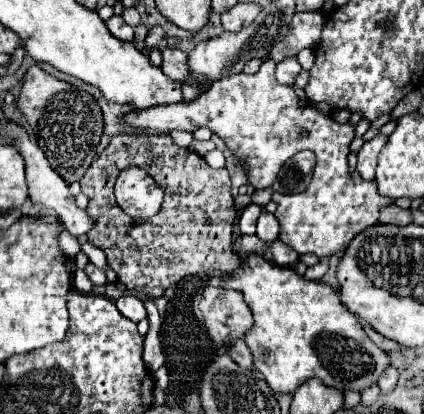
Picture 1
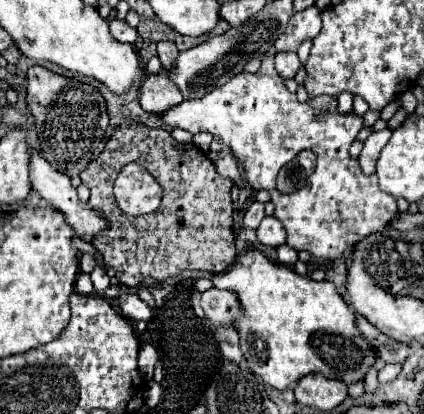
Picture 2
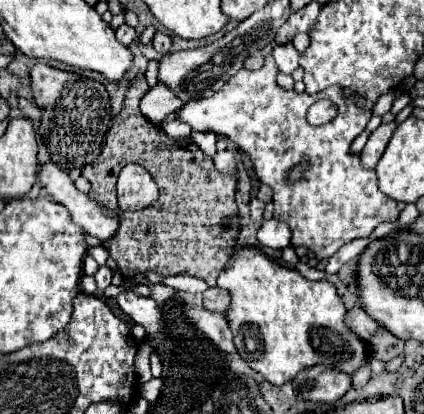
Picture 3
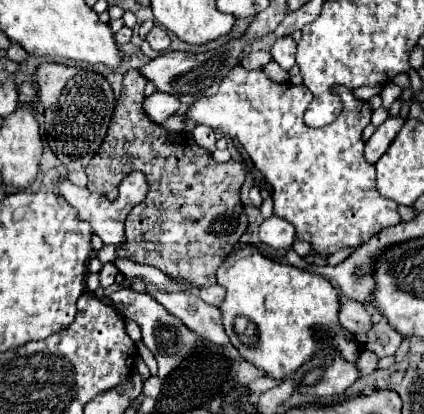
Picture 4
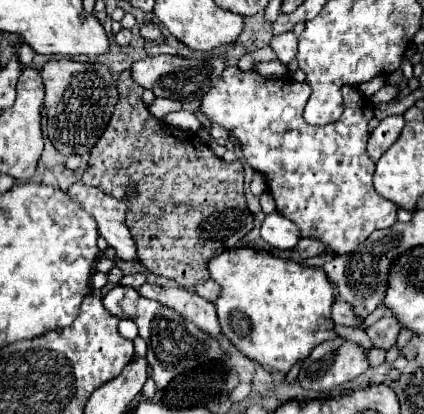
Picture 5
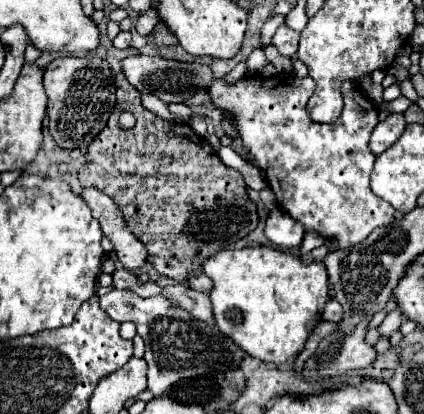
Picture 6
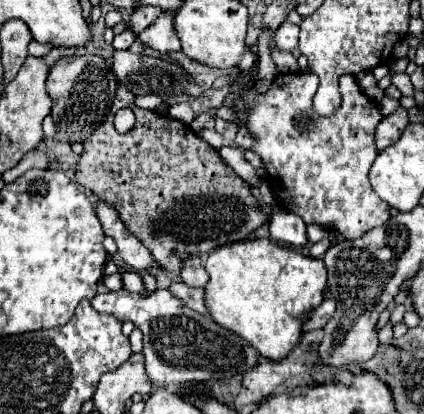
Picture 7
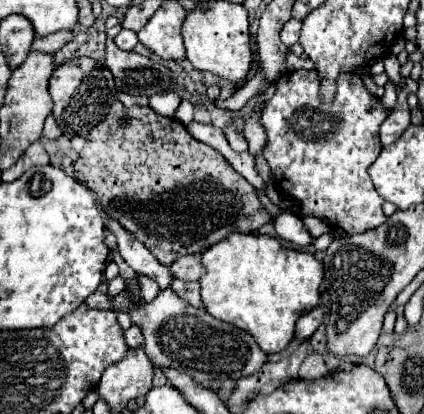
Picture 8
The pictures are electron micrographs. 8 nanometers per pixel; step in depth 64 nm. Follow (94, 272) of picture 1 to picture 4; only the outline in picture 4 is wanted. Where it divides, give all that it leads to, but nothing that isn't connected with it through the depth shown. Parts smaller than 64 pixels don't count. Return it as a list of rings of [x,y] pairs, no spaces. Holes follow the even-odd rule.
[[[104,264],[102,270],[98,272],[100,276],[100,286],[108,288],[110,284],[114,284],[114,276],[116,276],[116,266],[114,264]]]

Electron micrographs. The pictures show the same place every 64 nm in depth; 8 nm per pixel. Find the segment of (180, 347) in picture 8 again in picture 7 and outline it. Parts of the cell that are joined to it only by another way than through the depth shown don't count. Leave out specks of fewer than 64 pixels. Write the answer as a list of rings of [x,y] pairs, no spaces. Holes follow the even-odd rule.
[[[124,290],[106,292],[94,296],[92,306],[98,312],[116,316],[120,322],[130,320],[138,330],[142,330],[144,334],[142,352],[146,358],[146,372],[154,390],[166,388],[170,384],[206,382],[216,378],[230,378],[234,374],[244,374],[258,360],[258,354],[240,336],[236,336],[234,342],[234,332],[220,328],[210,316],[202,316],[194,310],[188,310],[168,290],[154,290],[150,296],[130,294]]]

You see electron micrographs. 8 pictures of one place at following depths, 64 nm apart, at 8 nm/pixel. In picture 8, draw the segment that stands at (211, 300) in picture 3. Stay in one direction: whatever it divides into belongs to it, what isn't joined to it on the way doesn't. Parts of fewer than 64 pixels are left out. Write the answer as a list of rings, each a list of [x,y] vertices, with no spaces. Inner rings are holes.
[[[198,254],[196,256],[182,256],[172,264],[170,272],[180,280],[198,282],[200,276],[204,274],[204,266],[202,266],[202,260]]]

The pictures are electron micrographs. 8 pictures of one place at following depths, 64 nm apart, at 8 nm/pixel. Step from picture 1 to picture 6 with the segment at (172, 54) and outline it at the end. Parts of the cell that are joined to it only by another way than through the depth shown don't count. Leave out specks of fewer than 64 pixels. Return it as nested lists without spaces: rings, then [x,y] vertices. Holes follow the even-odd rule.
[[[150,10],[146,14],[140,14],[140,18],[136,20],[136,30],[140,36],[150,36],[154,32],[154,26],[158,22],[158,12],[156,10]]]

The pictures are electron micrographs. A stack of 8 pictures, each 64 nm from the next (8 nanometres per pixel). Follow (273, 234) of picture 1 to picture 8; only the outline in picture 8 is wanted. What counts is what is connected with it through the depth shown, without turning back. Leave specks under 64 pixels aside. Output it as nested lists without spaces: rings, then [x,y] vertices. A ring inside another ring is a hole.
[[[280,208],[278,216],[274,218],[274,230],[276,230],[278,238],[288,240],[288,242],[302,246],[302,248],[310,246],[310,242],[312,242],[312,236],[308,234],[302,218],[286,208]]]

